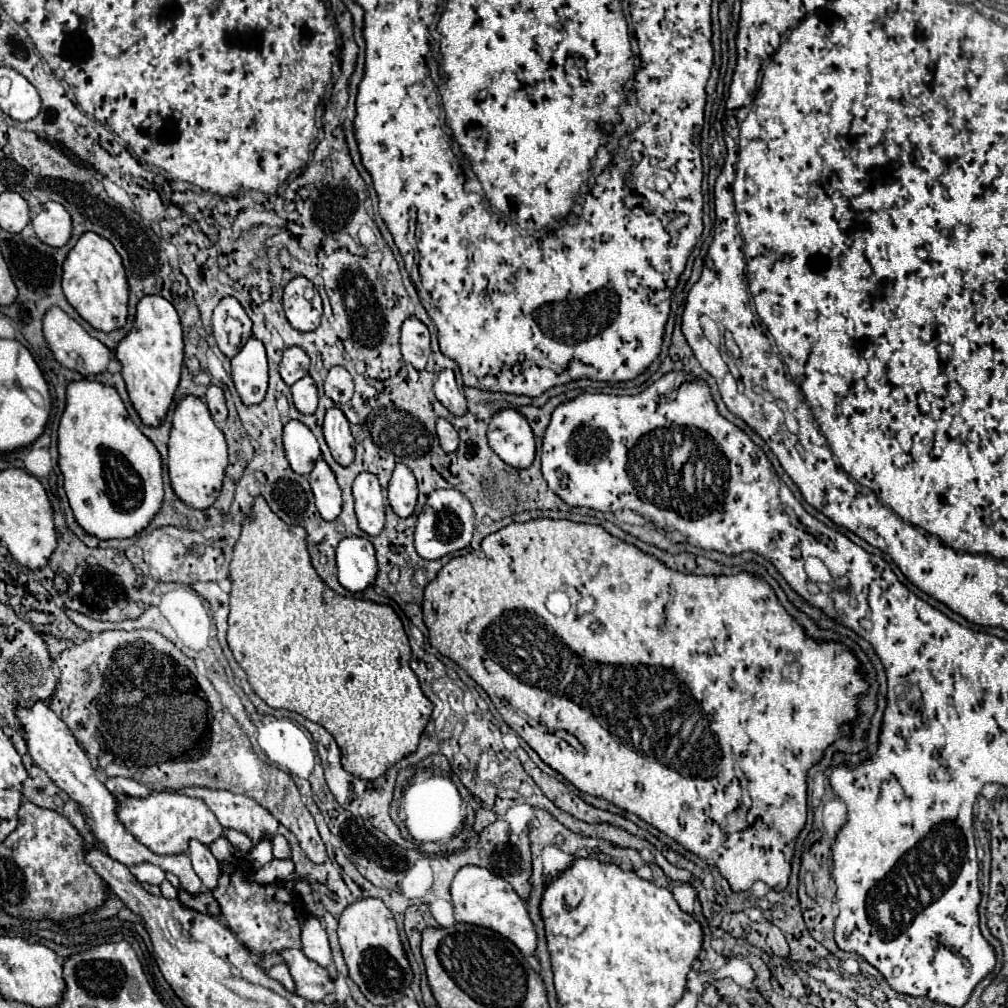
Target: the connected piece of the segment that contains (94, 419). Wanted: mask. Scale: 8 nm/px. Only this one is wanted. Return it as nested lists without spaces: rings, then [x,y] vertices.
[[[78,379],[78,381],[68,383],[68,387],[66,387],[66,409],[62,413],[60,427],[58,427],[58,467],[60,467],[62,475],[64,475],[64,491],[66,491],[70,509],[74,513],[74,519],[76,519],[76,523],[88,535],[94,535],[94,537],[104,539],[104,541],[108,541],[108,539],[128,539],[128,537],[134,537],[134,535],[138,535],[152,521],[152,517],[160,509],[160,503],[162,503],[162,459],[160,459],[160,453],[154,447],[154,443],[132,423],[132,419],[130,419],[130,415],[126,411],[124,401],[120,399],[118,391],[114,387],[110,387],[110,385],[104,385],[104,383],[94,381],[94,379]]]

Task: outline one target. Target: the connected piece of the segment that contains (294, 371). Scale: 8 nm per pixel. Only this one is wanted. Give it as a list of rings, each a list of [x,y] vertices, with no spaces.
[[[288,347],[280,361],[280,375],[286,385],[294,385],[298,379],[308,375],[310,359],[300,347]]]

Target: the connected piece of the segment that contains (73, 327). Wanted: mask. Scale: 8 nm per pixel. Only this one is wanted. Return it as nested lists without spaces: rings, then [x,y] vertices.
[[[50,307],[50,311],[46,311],[46,315],[42,319],[42,333],[44,333],[44,339],[46,339],[46,343],[48,343],[54,359],[60,365],[78,371],[80,375],[102,373],[102,371],[106,371],[108,361],[112,359],[110,349],[106,345],[102,345],[100,341],[96,341],[94,337],[90,337],[82,329],[82,325],[76,323],[72,317],[68,317],[60,307]]]

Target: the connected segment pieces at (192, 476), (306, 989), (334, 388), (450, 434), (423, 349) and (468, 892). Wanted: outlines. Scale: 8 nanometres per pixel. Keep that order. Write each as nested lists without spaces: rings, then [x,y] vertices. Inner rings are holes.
[[[186,395],[174,411],[172,431],[168,439],[168,471],[174,493],[194,509],[208,509],[222,487],[224,469],[228,465],[228,451],[222,431],[210,417],[206,403],[194,395]]]
[[[300,949],[282,951],[282,959],[290,969],[290,975],[296,983],[296,995],[306,1001],[322,1001],[328,993],[334,991],[334,981],[328,971],[318,963],[310,961]]]
[[[332,367],[326,381],[324,381],[324,393],[336,405],[348,403],[352,399],[352,395],[354,395],[352,375],[344,367]]]
[[[438,419],[438,423],[436,423],[436,431],[438,431],[440,447],[442,447],[446,453],[458,449],[458,431],[456,431],[446,419]]]
[[[408,317],[402,325],[400,333],[400,347],[404,361],[412,363],[416,369],[424,369],[430,357],[430,333],[428,327],[416,319]]]
[[[466,865],[456,873],[456,877],[450,885],[450,895],[452,895],[454,917],[458,923],[480,925],[480,927],[498,931],[500,935],[510,939],[524,955],[534,955],[534,949],[536,949],[534,925],[528,917],[524,901],[516,895],[516,891],[510,887],[510,883],[506,883],[502,877],[486,871],[484,867]]]

